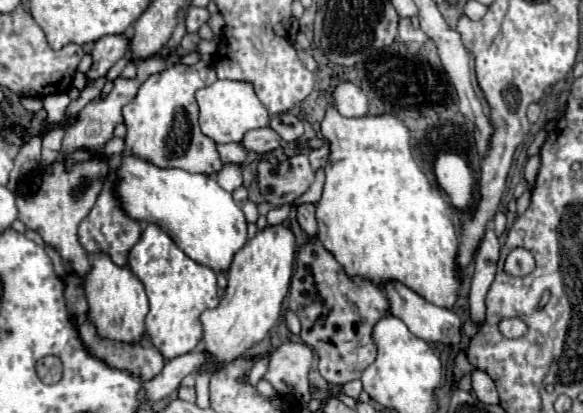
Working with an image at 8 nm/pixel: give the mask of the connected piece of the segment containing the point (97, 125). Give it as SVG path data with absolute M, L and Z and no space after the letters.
M124 77L114 79L114 85L112 85L112 91L108 93L108 97L90 101L90 103L78 113L76 123L72 123L70 127L66 127L62 153L68 155L68 153L72 153L72 151L76 151L76 149L88 149L88 151L98 153L100 147L104 147L106 141L110 141L110 139L114 137L116 125L122 123L122 107L136 97L138 87L140 87L140 81L138 81L138 79L124 79Z

